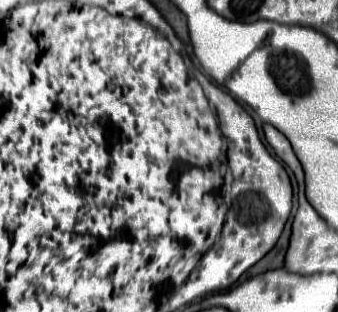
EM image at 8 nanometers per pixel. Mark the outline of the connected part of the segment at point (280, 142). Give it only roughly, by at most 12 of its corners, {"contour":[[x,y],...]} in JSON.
{"contour":[[264,124],[264,138],[276,156],[294,172],[304,178],[290,142],[274,126]]}

